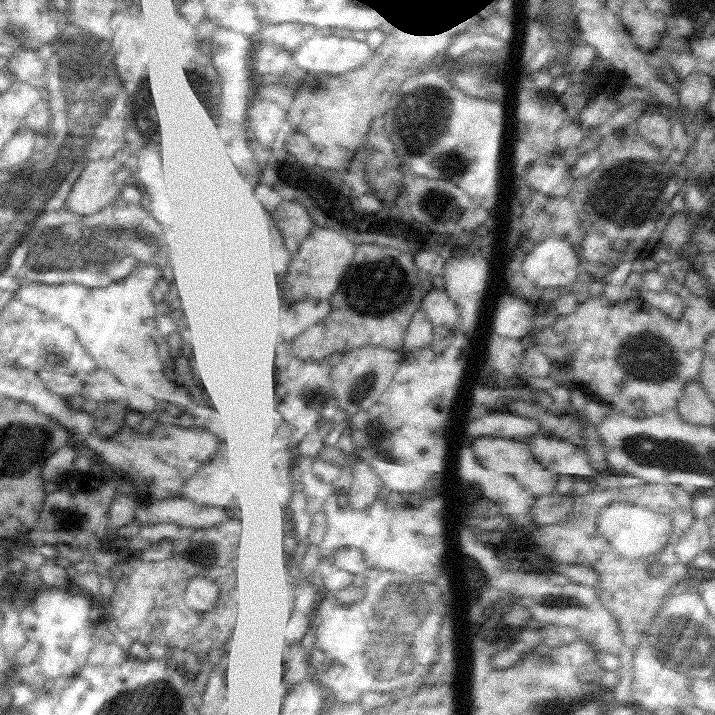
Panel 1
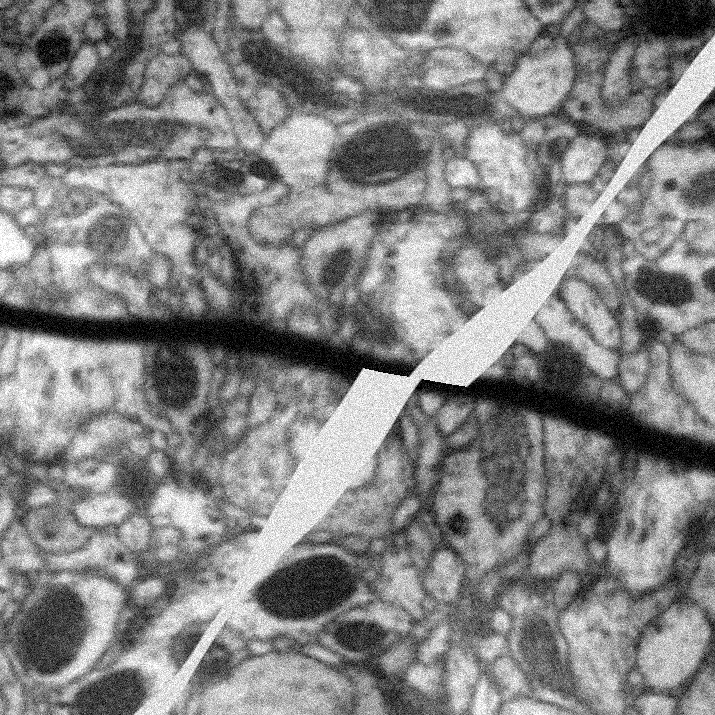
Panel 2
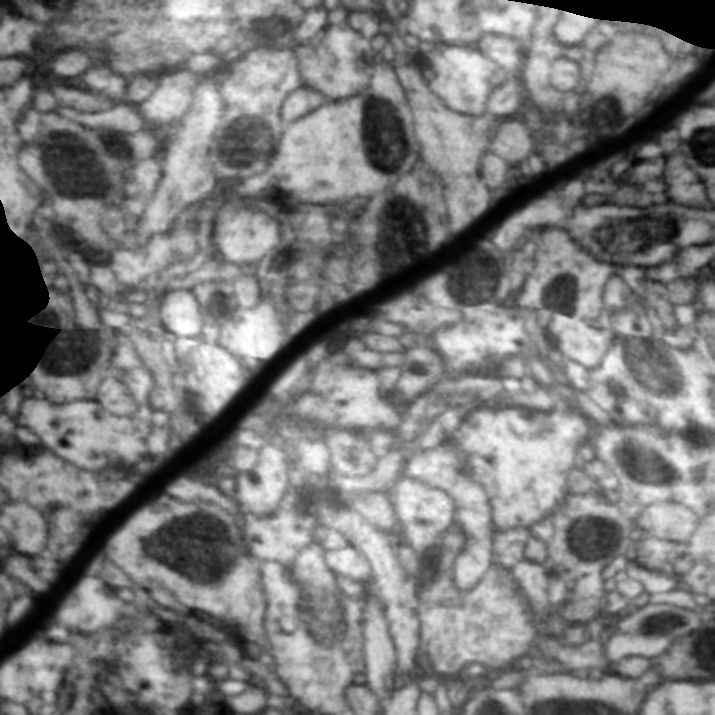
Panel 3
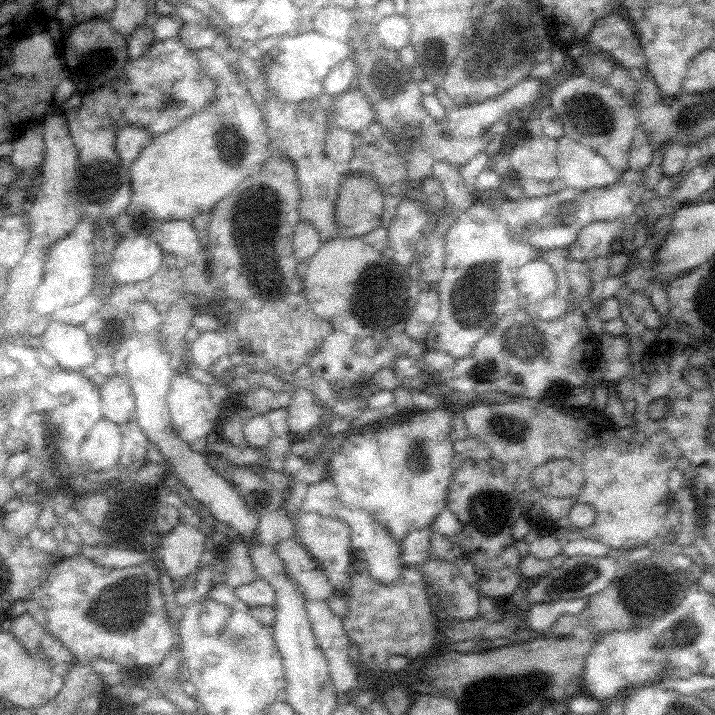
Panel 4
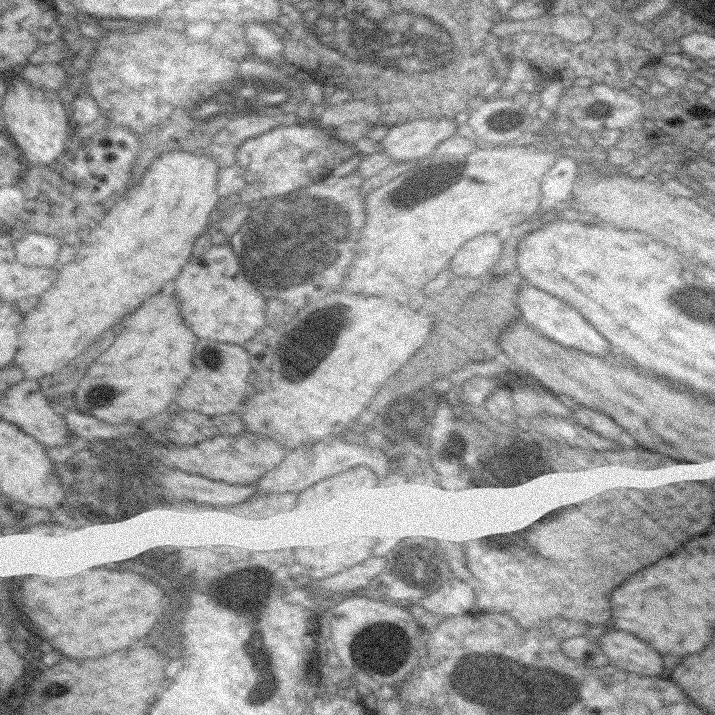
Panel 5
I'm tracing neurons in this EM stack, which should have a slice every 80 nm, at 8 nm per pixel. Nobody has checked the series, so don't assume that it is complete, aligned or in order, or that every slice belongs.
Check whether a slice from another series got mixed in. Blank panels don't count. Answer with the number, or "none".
5

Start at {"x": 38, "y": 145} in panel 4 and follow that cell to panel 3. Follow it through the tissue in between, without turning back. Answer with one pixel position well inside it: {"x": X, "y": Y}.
{"x": 170, "y": 103}

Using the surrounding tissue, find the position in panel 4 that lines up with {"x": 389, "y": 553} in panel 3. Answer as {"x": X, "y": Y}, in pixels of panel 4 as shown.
{"x": 304, "y": 578}

